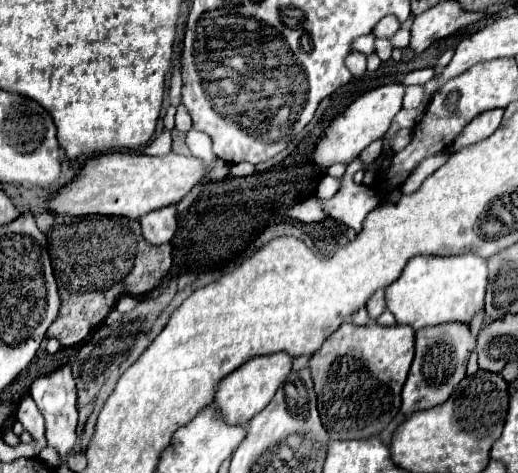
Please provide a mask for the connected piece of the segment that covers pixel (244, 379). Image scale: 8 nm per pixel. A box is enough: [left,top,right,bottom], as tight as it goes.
[215,351,293,425]

